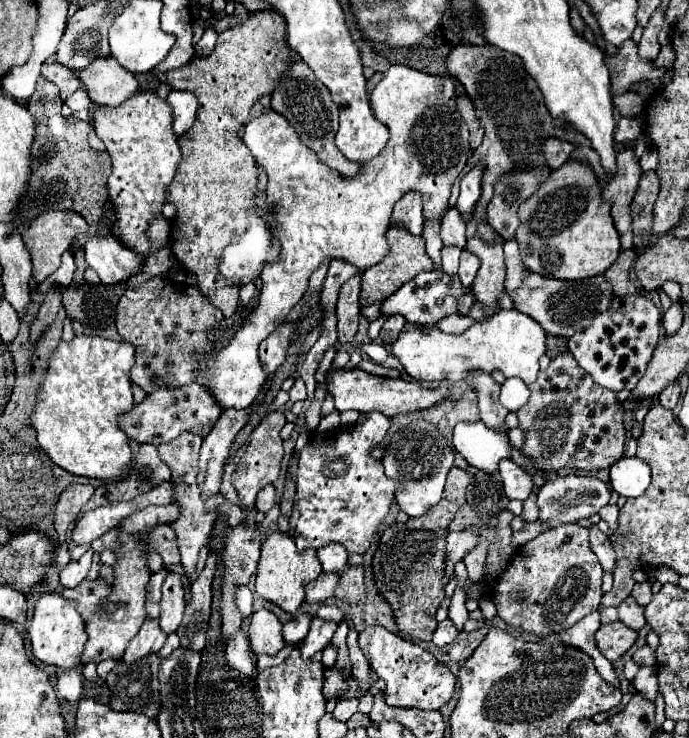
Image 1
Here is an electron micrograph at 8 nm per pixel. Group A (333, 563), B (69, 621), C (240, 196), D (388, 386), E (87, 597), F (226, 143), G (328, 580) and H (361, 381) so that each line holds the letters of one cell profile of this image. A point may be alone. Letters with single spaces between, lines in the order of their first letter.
A
B
C F
D H
E
G

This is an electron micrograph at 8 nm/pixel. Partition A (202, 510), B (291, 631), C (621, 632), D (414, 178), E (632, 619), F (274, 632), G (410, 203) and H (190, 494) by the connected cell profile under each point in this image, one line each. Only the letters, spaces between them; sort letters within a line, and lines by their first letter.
A H
B
C
D
E
F
G

